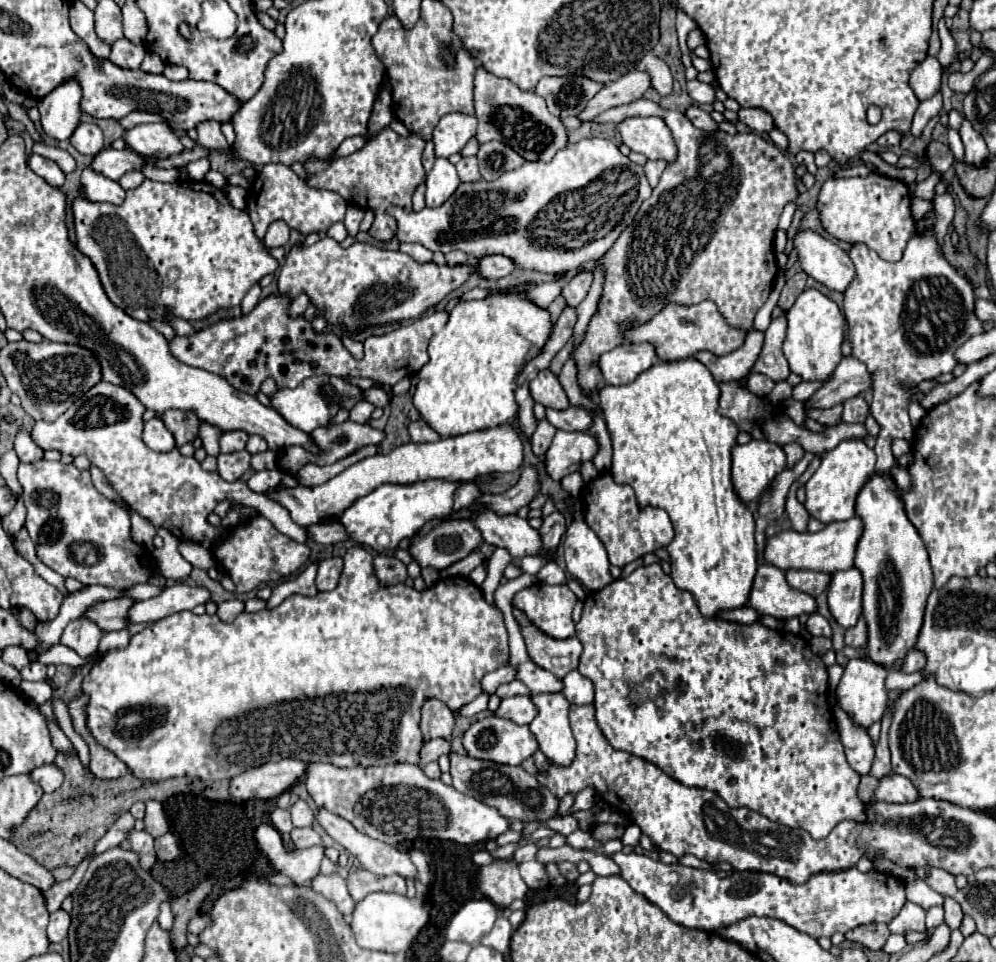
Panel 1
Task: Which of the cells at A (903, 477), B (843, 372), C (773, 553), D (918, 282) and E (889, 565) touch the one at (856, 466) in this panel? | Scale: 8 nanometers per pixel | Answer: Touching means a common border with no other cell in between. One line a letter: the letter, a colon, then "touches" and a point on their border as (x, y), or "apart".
A: apart
B: apart
C: touches (840, 520)
D: touches (876, 458)
E: touches (859, 491)

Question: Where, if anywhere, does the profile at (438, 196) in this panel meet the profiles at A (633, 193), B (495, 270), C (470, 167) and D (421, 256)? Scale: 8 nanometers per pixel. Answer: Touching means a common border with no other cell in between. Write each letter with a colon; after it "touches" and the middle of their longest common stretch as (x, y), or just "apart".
A: touches (446, 200)
B: apart
C: touches (457, 173)
D: apart

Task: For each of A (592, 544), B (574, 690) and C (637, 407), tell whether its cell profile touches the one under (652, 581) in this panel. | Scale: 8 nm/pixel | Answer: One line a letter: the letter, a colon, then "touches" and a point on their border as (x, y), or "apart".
A: touches (600, 588)
B: touches (589, 680)
C: touches (693, 598)

